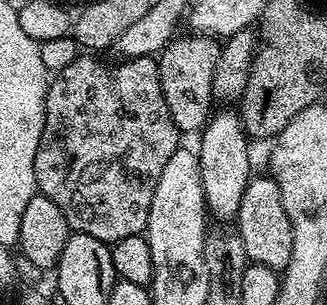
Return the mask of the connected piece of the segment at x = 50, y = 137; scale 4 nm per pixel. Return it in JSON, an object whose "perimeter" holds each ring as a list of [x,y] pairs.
{"perimeter":[[[80,55],[69,67],[50,78],[45,99],[45,123],[35,156],[35,187],[61,207],[76,233],[114,243],[146,230],[153,191],[169,155],[180,148],[181,134],[165,107],[159,66],[150,57],[128,57],[110,69],[95,55]]]}

